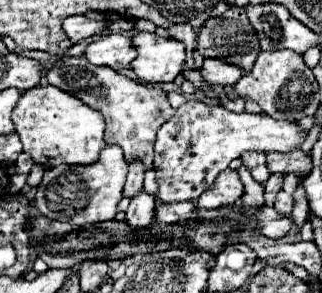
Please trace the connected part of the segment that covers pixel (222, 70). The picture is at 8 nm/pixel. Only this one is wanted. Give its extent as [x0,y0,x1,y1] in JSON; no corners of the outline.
[200,59,244,87]

